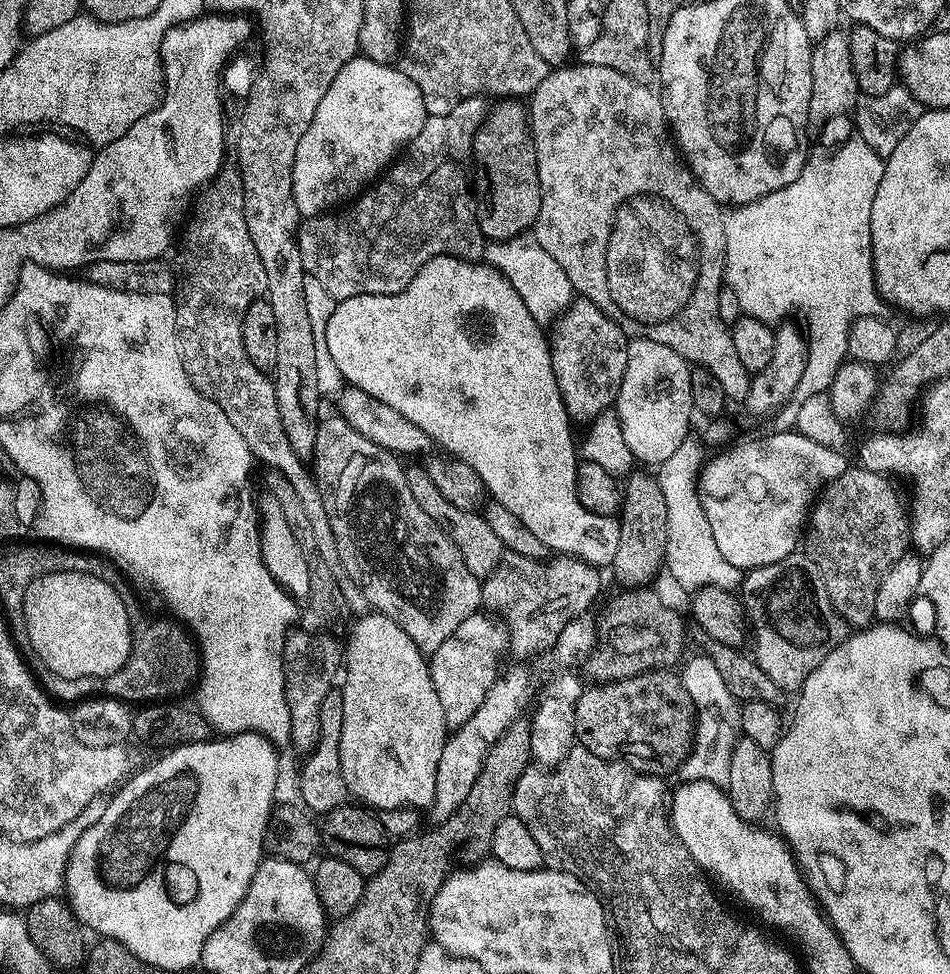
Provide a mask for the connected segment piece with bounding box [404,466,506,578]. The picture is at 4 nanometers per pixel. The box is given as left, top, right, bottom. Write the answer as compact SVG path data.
M408 466L405 467L404 473L406 474L406 486L410 486L410 494L414 494L414 502L418 502L418 506L422 506L422 510L426 510L426 514L430 514L430 518L434 518L434 522L440 528L446 529L454 546L458 546L458 550L462 554L462 562L466 562L470 574L481 578L490 575L494 566L498 566L500 555L506 549L502 546L498 534L494 534L494 530L490 530L487 519L479 512L458 510L458 506L451 504L440 493L438 486L434 486L434 482L430 480L427 467L411 468Z

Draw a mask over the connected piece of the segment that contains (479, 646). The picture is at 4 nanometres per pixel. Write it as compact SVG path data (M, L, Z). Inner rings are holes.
M478 610L438 646L430 654L430 678L434 682L434 690L438 690L438 702L442 705L442 714L446 714L446 722L449 729L455 730L467 722L482 706L482 698L494 686L496 677L502 671L500 659L509 655L510 641L508 638L508 627L503 620L487 611Z

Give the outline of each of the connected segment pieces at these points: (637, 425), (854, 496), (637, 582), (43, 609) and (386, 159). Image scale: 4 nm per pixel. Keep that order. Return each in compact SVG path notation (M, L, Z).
M629 339L626 350L626 374L622 378L622 386L616 395L614 409L620 419L626 444L633 452L634 460L641 465L658 466L666 462L666 458L670 458L670 454L673 454L678 446L682 446L684 440L689 439L688 427L692 424L692 416L694 417L690 392L692 371L688 361L674 354L670 346L662 346L662 342Z
M850 466L834 482L830 482L824 488L824 491L817 496L816 502L813 504L811 513L806 521L806 535L802 540L803 551L812 559L814 566L818 566L818 574L822 574L822 582L826 586L826 594L830 598L834 610L844 619L845 624L856 630L863 630L873 623L874 598L878 598L878 586L882 582L886 570L890 570L890 566L894 566L894 562L898 562L898 558L906 555L912 544L912 522L909 505L906 502L904 505L904 500L900 497L899 490L888 480L891 479L885 473L866 470L862 466Z
M633 470L629 472L622 480L622 499L618 519L620 522L620 533L618 534L618 554L614 554L611 567L616 568L616 576L621 580L624 586L640 586L645 583L644 580L656 567L665 563L664 547L668 541L668 519L666 518L666 497L662 494L662 486L651 471Z
M55 572L35 580L26 592L24 604L26 631L35 653L46 666L62 678L105 678L118 670L131 653L131 624L114 586L85 572Z
M358 54L350 62L346 62L346 66L342 66L342 70L338 70L338 78L334 78L334 82L330 82L330 90L326 90L326 95L318 104L318 110L314 112L314 122L310 122L310 126L306 126L306 134L302 134L302 142L298 142L298 154L294 154L294 202L298 206L301 217L323 216L347 205L353 198L361 195L365 191L366 185L375 181L412 143L428 117L428 111L422 102L422 90L418 90L418 86L414 86L414 82L410 82L410 78L406 78L406 74L400 71L399 67L393 66L391 63L379 64L370 61L361 54Z

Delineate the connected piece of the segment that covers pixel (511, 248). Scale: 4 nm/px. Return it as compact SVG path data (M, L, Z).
M531 235L489 243L484 249L483 259L503 274L510 286L518 292L518 298L526 302L526 310L534 314L541 326L558 321L574 299L572 283L558 262L554 262L554 258L550 258L550 254L546 254L546 250L542 250L542 246Z

